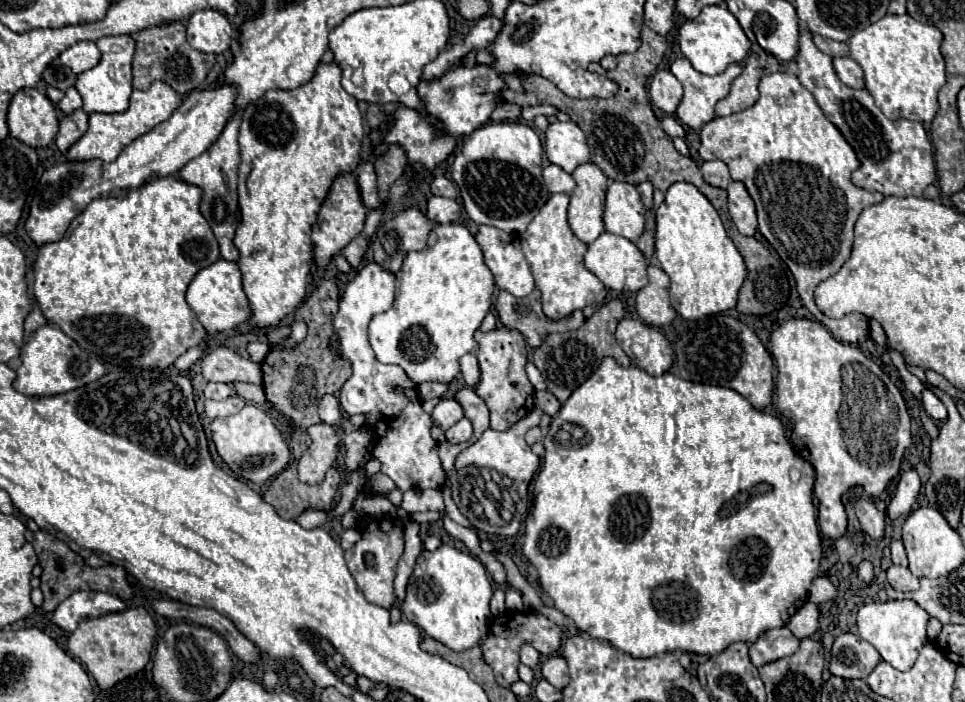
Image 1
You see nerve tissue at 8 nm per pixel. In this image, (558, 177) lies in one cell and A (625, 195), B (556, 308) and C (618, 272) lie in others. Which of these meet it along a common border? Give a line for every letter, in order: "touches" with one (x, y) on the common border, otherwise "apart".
A: apart
B: touches (560, 192)
C: apart

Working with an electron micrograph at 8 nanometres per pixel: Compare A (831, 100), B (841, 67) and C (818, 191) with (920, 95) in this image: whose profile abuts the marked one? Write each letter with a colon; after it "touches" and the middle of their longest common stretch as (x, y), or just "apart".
A: touches (887, 115)
B: touches (862, 69)
C: apart

